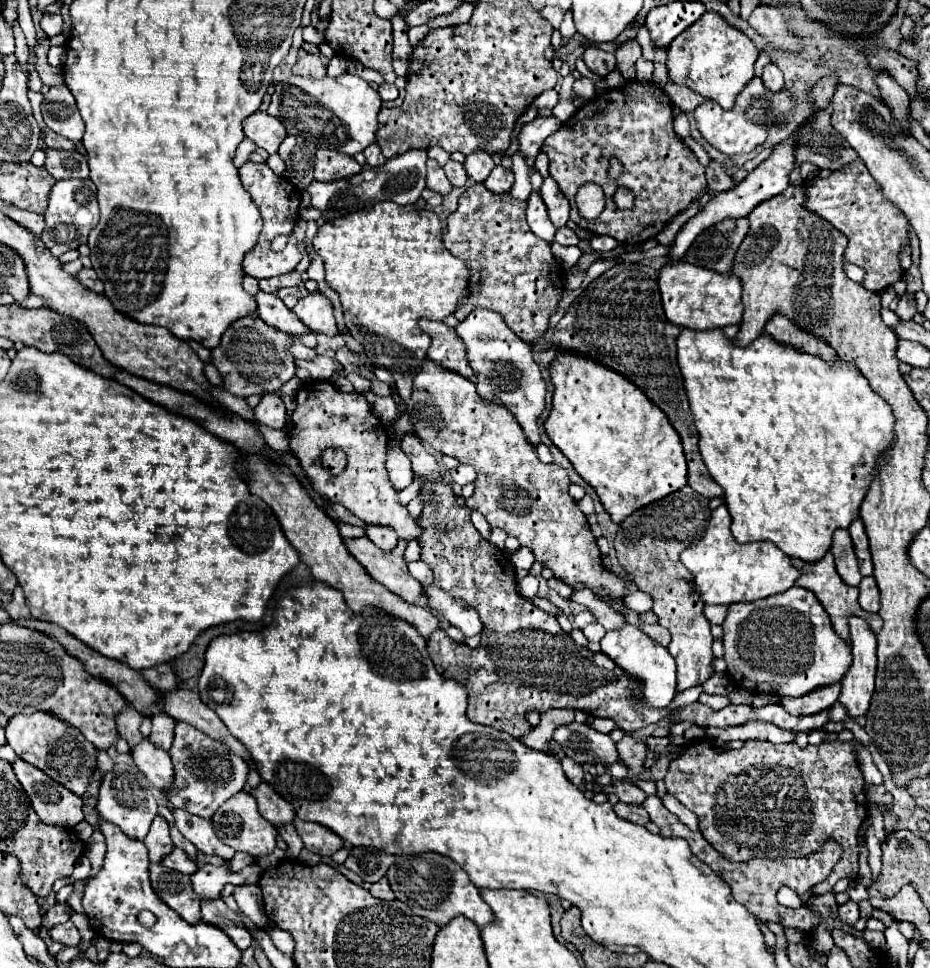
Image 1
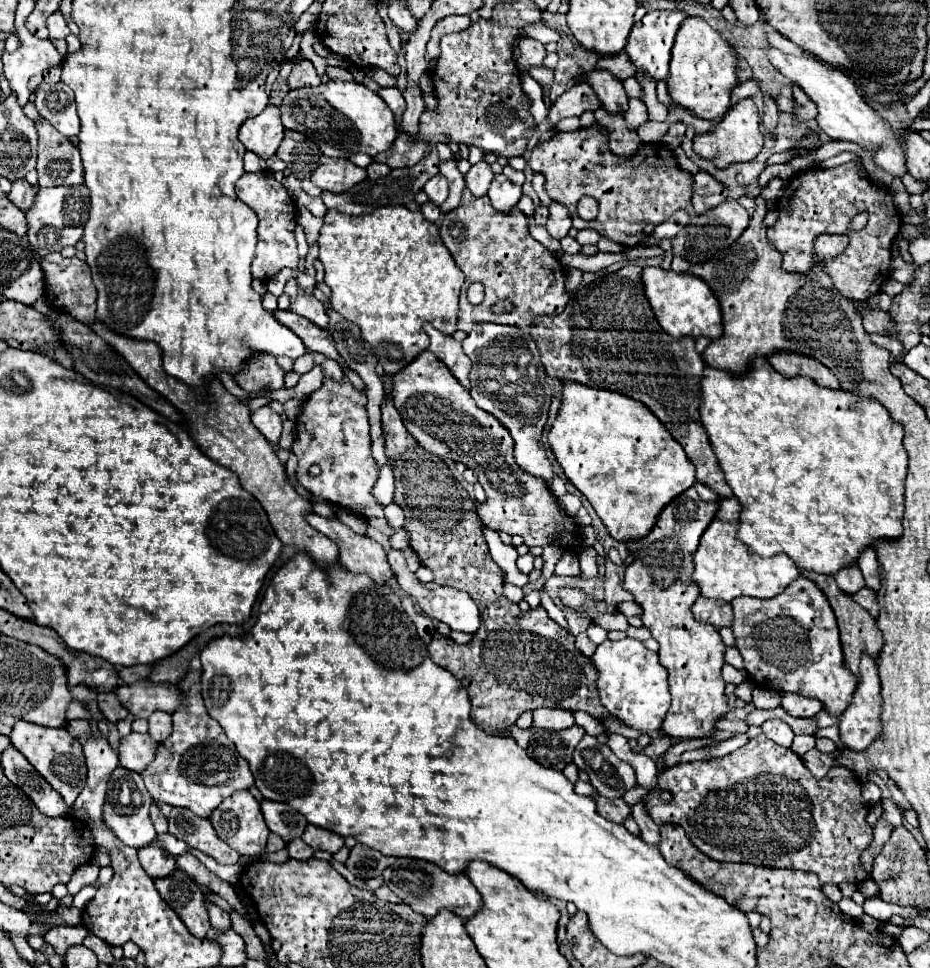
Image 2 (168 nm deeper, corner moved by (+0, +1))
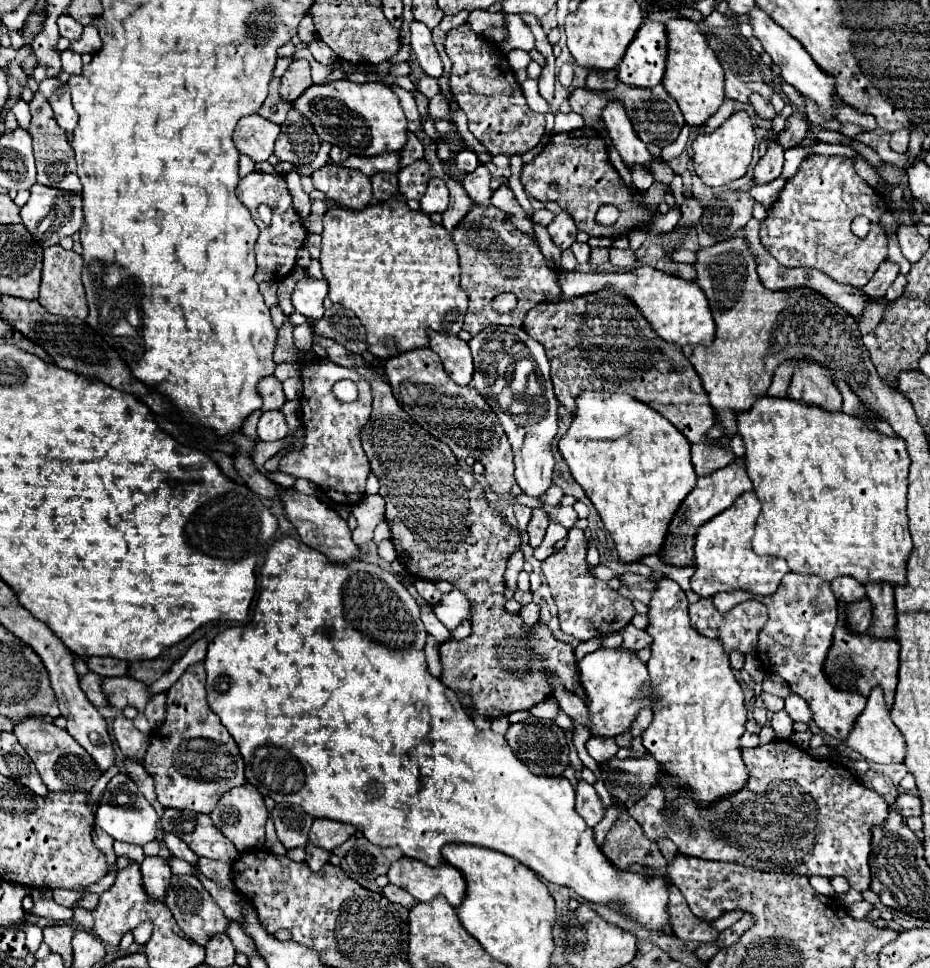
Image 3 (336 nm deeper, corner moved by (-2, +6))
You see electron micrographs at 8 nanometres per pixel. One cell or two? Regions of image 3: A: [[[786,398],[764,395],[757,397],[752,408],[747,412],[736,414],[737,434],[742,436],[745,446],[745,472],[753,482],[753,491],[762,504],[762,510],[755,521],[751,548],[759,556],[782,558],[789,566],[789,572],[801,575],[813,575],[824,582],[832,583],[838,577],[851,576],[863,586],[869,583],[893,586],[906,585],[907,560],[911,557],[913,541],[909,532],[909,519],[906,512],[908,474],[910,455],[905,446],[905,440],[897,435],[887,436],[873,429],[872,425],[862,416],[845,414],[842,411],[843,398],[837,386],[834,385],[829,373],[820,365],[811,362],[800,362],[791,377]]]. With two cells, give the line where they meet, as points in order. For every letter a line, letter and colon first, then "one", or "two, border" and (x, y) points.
A: two, border (787, 397), (789, 396), (799, 403), (821, 407), (830, 412), (841, 411)

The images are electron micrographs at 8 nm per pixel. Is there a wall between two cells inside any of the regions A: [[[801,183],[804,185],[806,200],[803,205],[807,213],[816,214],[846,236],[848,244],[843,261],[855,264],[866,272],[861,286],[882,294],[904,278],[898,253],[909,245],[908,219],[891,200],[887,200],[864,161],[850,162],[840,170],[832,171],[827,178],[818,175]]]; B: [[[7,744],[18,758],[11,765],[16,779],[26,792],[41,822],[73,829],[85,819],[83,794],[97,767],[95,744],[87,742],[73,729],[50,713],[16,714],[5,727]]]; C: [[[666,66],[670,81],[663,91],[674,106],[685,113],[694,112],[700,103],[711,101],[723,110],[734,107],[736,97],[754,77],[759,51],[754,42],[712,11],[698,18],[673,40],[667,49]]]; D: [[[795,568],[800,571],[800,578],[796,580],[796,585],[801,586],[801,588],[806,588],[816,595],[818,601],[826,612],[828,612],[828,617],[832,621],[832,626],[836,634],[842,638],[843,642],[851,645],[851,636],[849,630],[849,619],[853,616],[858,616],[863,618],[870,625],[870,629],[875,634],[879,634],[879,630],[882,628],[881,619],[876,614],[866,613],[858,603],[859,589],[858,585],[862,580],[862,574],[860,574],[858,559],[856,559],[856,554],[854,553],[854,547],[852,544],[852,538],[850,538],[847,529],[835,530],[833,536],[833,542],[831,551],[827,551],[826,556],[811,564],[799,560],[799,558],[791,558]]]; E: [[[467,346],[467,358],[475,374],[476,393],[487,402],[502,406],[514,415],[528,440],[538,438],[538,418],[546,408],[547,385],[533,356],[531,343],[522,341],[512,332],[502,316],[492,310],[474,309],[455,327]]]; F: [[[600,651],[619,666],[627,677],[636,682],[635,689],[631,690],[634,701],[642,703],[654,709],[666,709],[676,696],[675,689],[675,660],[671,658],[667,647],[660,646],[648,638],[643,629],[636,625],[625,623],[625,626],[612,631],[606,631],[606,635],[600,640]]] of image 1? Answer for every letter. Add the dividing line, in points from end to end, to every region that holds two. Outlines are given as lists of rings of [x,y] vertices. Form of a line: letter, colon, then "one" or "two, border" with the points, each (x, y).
A: one
B: two, border (18, 757), (40, 768), (52, 779), (82, 797)
C: two, border (669, 82), (685, 85), (705, 100)
D: two, border (831, 550), (835, 570), (839, 577), (847, 585), (857, 587)
E: one
F: one

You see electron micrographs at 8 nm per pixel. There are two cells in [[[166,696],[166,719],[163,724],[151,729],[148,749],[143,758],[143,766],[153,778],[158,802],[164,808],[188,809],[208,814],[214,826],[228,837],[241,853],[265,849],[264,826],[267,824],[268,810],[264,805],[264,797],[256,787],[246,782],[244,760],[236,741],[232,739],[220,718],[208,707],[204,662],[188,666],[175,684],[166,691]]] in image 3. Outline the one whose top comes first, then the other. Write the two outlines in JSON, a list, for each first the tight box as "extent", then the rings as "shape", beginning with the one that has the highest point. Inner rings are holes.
[{"extent":[143,662,245,814],"shape":[[[204,662],[191,664],[178,677],[175,684],[166,691],[166,719],[164,723],[151,729],[149,745],[143,758],[143,766],[153,778],[156,797],[164,808],[211,814],[216,803],[228,790],[245,784],[245,765],[236,741],[232,739],[220,718],[212,713],[206,701],[206,671]]]},{"extent":[209,782,268,853],"shape":[[[249,782],[223,794],[209,816],[214,826],[228,837],[241,853],[265,849],[264,826],[267,824],[268,810],[264,805],[262,794]]]}]

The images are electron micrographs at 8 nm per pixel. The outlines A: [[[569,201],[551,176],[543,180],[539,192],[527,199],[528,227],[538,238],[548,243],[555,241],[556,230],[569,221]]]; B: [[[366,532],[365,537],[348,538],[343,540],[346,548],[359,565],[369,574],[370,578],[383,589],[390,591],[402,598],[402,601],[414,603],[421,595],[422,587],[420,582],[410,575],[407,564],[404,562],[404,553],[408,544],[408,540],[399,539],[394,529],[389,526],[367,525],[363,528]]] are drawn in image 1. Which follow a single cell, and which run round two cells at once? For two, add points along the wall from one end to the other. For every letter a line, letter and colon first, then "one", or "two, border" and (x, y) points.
A: two, border (539, 192), (547, 216), (556, 229)
B: two, border (365, 537), (367, 536), (380, 549), (387, 552), (393, 549), (399, 539)

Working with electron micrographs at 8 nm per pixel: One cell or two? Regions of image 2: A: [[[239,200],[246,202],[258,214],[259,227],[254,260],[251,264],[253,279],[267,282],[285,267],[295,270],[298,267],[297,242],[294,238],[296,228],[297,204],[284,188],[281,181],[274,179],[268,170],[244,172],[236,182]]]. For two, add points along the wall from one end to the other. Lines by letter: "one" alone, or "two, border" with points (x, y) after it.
A: one

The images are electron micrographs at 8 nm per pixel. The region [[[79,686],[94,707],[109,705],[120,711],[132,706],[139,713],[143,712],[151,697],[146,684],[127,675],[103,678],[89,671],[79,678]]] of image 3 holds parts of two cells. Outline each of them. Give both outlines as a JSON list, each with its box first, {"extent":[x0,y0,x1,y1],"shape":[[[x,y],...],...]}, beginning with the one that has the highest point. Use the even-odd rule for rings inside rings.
[{"extent":[79,672,109,707],"shape":[[[86,672],[84,676],[79,678],[79,686],[84,695],[91,702],[94,707],[104,707],[109,705],[109,701],[106,700],[102,689],[103,676],[95,674],[95,672]]]},{"extent":[101,675,151,713],"shape":[[[127,675],[103,678],[101,685],[109,706],[115,706],[120,711],[132,706],[139,713],[143,712],[151,697],[146,684]]]}]

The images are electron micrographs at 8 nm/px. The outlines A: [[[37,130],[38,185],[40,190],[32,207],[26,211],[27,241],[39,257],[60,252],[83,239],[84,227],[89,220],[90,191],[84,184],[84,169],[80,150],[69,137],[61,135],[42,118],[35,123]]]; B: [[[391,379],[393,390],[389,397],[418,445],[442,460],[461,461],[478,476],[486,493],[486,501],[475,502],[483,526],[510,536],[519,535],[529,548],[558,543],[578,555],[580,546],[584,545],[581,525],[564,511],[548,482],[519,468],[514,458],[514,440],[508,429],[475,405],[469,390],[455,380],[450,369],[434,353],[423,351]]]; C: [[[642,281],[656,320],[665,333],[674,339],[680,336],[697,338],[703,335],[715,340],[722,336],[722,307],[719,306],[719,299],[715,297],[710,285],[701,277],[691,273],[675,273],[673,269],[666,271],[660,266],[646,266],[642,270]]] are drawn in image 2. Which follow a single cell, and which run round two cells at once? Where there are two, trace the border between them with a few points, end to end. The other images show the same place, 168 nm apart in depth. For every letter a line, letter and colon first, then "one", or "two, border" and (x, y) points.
A: two, border (83, 183), (58, 184), (41, 188)
B: one
C: one

